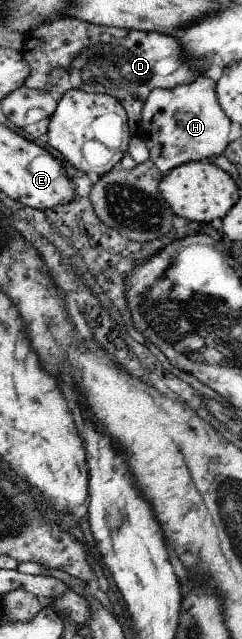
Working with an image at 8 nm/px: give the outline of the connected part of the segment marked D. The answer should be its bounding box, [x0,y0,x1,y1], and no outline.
[21,16,203,133]

